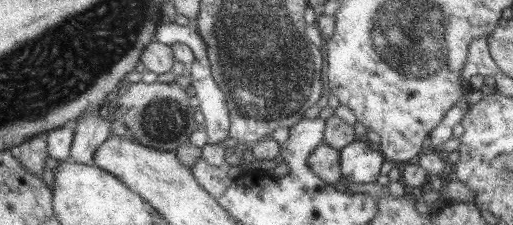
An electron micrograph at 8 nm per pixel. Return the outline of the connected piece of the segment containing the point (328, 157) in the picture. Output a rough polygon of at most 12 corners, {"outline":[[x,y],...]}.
{"outline":[[318,144],[308,167],[328,185],[341,178],[339,151]]}

